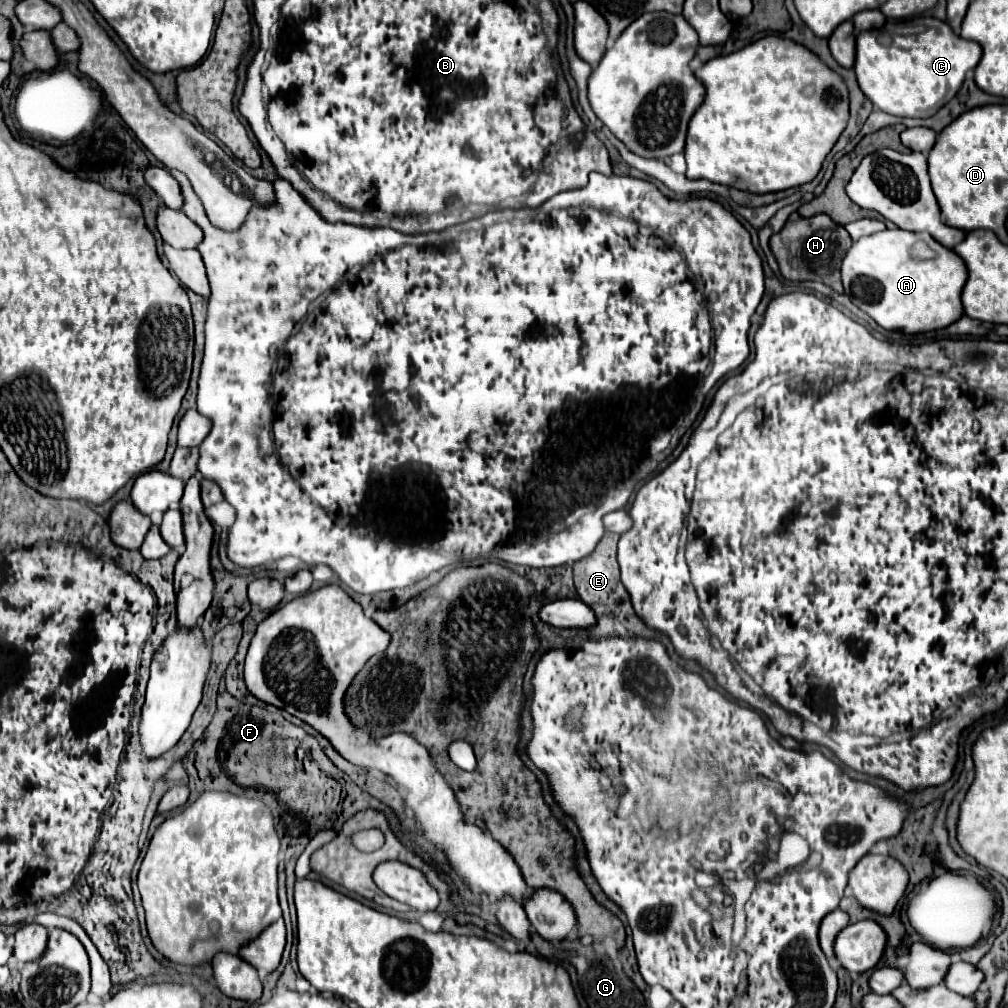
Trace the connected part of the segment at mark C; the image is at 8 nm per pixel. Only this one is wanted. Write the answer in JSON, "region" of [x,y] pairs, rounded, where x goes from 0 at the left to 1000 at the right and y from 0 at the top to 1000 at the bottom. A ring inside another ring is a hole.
{"region":[[[912,17],[900,23],[906,25],[906,33],[890,35],[880,29],[852,33],[846,68],[854,90],[870,108],[890,116],[926,116],[951,90],[957,72],[967,68],[973,47],[949,37],[938,21],[928,17]]]}

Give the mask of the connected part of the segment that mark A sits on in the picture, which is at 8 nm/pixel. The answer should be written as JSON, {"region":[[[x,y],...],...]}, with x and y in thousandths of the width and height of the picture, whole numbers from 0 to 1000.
{"region":[[[878,227],[844,243],[834,261],[834,279],[838,293],[876,326],[918,330],[936,326],[955,313],[953,287],[959,265],[922,231]]]}

